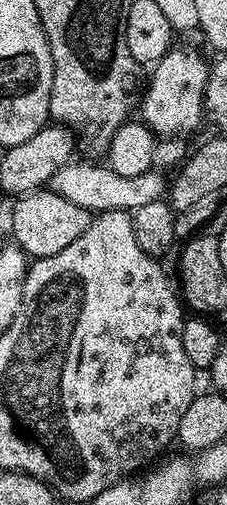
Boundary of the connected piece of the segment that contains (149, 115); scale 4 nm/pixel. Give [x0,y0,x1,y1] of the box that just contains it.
[139,46,210,138]

